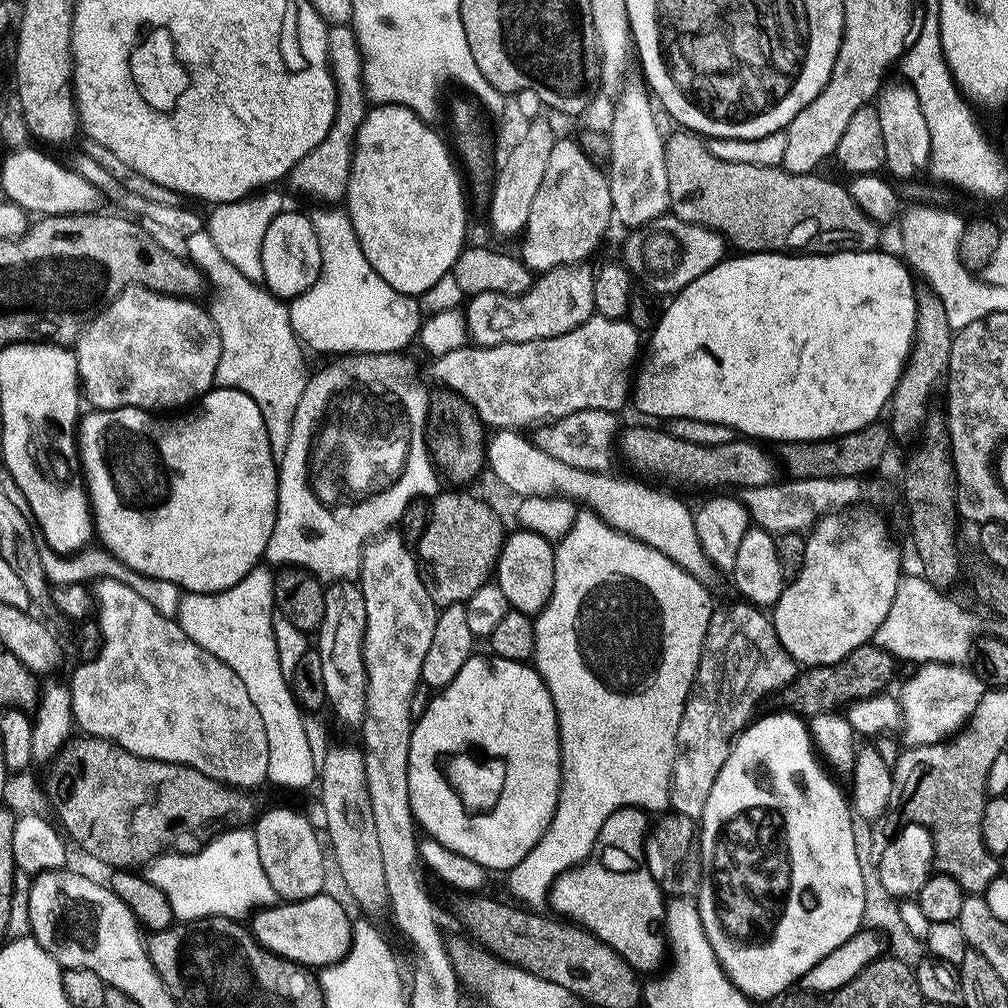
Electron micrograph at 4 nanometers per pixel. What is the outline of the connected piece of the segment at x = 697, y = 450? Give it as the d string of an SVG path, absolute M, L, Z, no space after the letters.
M632 428L623 433L622 436L622 456L629 460L630 463L633 464L634 467L637 468L640 472L645 472L646 475L650 476L665 476L668 480L677 480L680 484L693 484L696 488L722 488L718 490L724 490L728 488L737 488L737 490L743 490L746 488L761 488L762 486L766 486L767 484L775 484L777 483L778 477L776 476L779 472L782 472L781 465L778 463L777 457L776 460L771 456L770 453L767 452L765 445L760 442L753 442L748 438L734 438L729 444L723 444L722 446L698 446L694 442L686 442L682 438L678 438L677 436L672 435L671 431L664 430L664 432L659 432L656 428Z

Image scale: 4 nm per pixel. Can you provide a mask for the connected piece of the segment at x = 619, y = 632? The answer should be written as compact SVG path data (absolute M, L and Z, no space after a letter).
M593 511L577 515L570 534L559 541L556 548L556 581L554 594L543 612L535 617L536 622L536 655L534 667L546 682L550 694L554 698L554 706L558 710L560 723L560 745L562 746L562 768L564 781L560 787L558 810L554 814L554 822L546 830L542 842L530 850L530 854L517 868L507 873L508 888L512 891L511 899L532 910L540 910L549 903L552 888L562 874L580 868L593 859L596 843L601 843L604 827L608 819L623 808L643 808L649 814L664 814L669 811L672 802L672 771L676 761L676 739L678 726L682 726L682 714L688 709L688 699L692 696L692 688L696 685L696 675L700 669L701 655L704 653L705 638L708 636L710 622L714 611L714 603L708 597L705 585L690 575L682 566L675 564L664 553L636 540L626 533L608 525L602 517Z

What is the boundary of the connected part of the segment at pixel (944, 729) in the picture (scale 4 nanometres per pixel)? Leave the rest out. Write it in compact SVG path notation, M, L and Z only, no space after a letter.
M925 664L904 688L902 707L904 716L903 738L914 748L943 744L952 739L972 719L978 702L982 702L986 685L975 671L951 664Z

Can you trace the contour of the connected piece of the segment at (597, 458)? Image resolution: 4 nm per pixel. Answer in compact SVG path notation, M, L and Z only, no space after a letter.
M587 409L585 412L570 414L541 427L536 433L541 432L534 436L534 443L558 462L564 462L582 471L608 474L613 471L612 463L615 462L616 456L618 460L618 437L622 432L620 418L614 412Z

